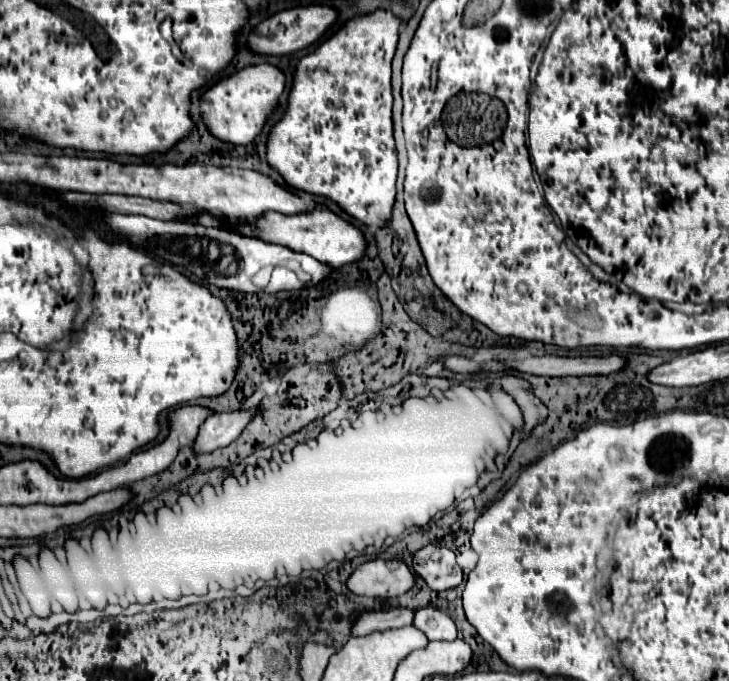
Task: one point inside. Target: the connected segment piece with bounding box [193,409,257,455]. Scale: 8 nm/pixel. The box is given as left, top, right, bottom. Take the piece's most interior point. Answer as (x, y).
(218, 431)

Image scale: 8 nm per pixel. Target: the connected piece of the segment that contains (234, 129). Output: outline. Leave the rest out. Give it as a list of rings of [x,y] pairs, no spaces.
[[[269,63],[245,67],[211,85],[199,97],[199,111],[201,117],[205,119],[207,131],[215,139],[231,145],[247,145],[263,129],[263,123],[267,115],[275,109],[283,89],[285,89],[285,75],[277,67]]]

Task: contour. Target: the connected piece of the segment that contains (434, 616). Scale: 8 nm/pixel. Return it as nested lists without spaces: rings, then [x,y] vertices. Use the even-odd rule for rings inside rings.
[[[423,607],[415,611],[413,625],[427,635],[429,641],[455,641],[457,639],[457,627],[453,619],[435,609],[435,607]]]

